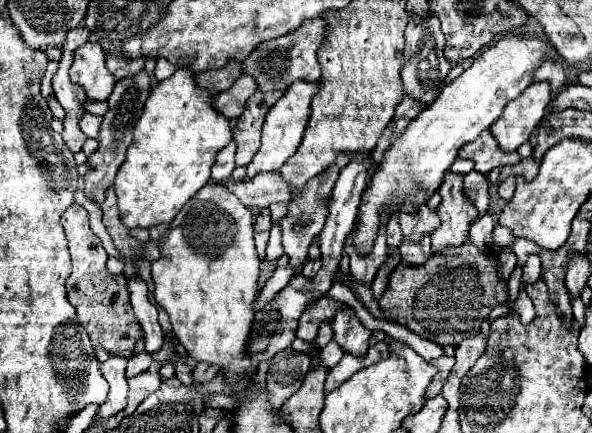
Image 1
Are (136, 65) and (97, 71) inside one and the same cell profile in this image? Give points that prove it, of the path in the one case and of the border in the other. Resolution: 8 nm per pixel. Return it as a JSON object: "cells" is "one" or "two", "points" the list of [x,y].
{"cells":"two","points":[[106,55],[107,68],[109,69],[109,72],[111,72],[112,77],[116,80],[116,82]]}

